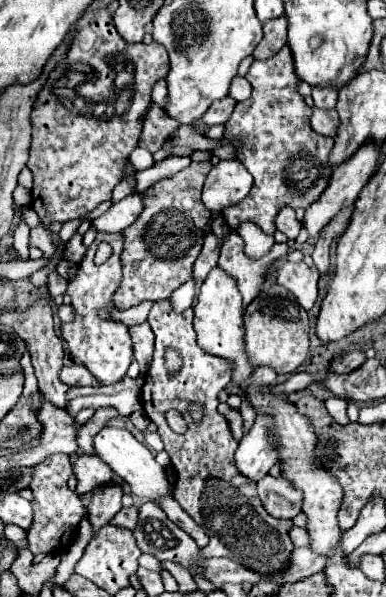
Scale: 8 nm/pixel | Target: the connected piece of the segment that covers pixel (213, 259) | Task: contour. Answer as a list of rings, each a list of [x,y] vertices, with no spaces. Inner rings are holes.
[[[209,231],[205,237],[205,243],[203,243],[203,249],[199,253],[199,259],[195,261],[195,267],[193,267],[195,279],[205,279],[209,275],[213,265],[217,265],[219,249],[221,249],[221,239]]]

